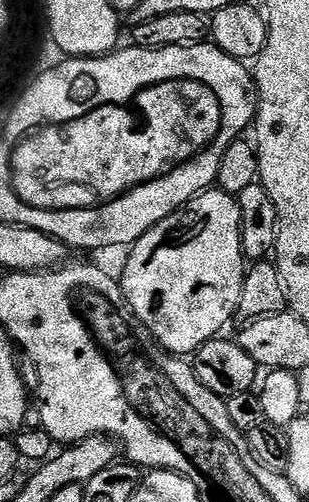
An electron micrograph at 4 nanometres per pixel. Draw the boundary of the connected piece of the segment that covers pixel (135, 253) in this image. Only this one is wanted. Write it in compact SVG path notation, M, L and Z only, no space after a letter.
M216 187L206 189L186 208L151 227L151 231L140 237L128 253L125 274L120 274L119 284L129 309L143 322L147 331L153 333L153 340L174 357L184 358L196 353L208 341L214 340L232 317L238 316L247 258L241 249L241 208L234 194Z

